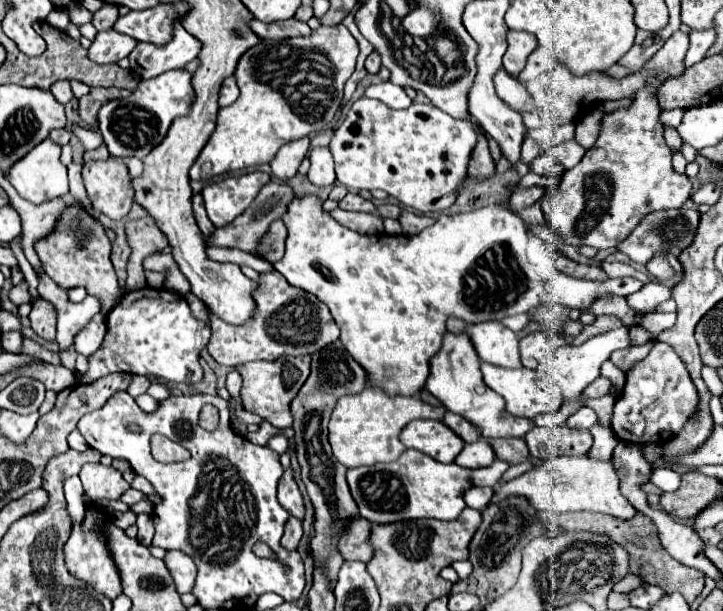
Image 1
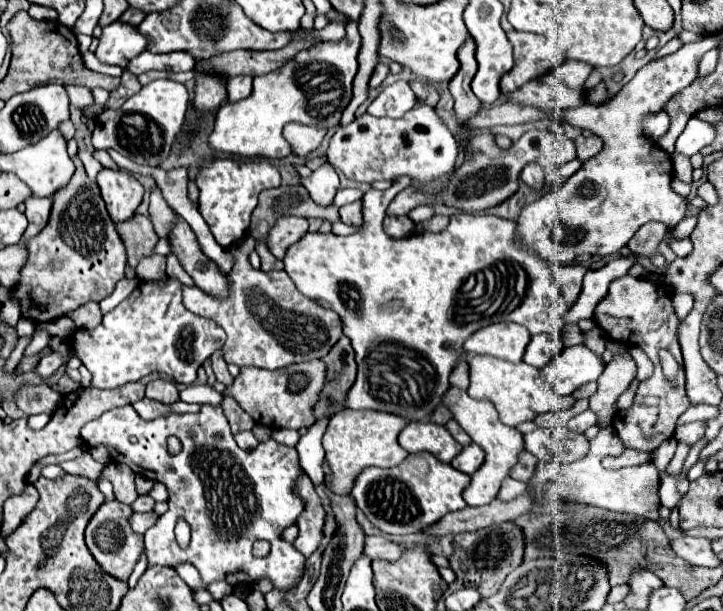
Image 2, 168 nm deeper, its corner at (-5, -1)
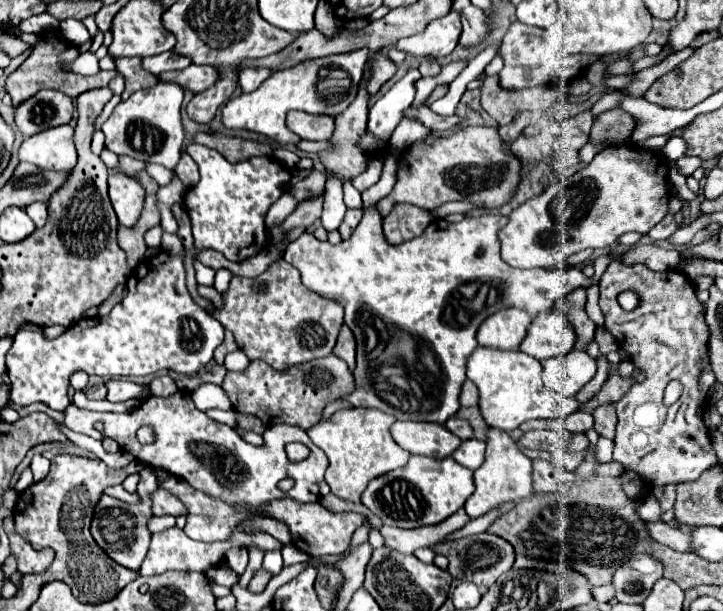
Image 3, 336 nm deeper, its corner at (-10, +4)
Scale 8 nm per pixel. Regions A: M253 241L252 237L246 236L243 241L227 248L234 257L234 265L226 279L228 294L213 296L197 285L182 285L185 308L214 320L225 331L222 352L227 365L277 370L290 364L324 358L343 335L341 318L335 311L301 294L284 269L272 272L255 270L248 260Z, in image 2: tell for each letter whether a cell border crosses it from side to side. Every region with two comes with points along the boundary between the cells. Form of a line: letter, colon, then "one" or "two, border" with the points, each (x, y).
A: one

